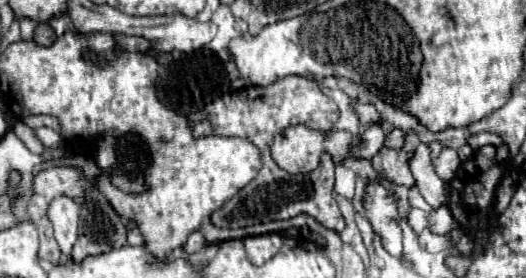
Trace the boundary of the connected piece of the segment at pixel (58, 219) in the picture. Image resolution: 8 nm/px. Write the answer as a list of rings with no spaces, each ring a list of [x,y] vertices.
[[[57,197],[51,201],[47,217],[53,223],[55,239],[59,243],[59,249],[65,257],[71,255],[73,243],[77,239],[77,221],[79,221],[79,203],[71,197]]]

